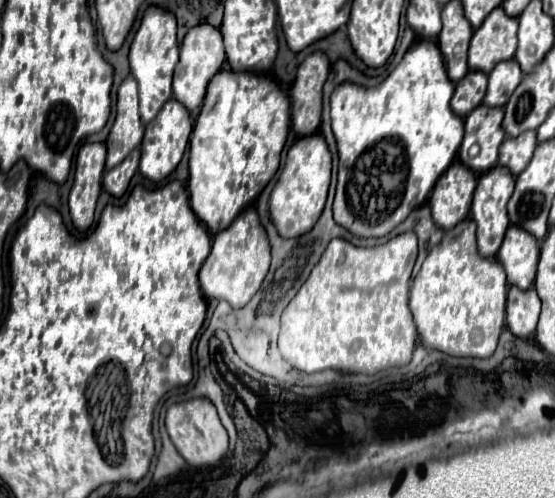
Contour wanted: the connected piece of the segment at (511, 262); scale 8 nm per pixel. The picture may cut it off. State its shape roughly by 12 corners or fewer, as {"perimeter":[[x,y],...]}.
{"perimeter":[[509,227],[497,259],[509,285],[529,289],[539,263],[537,239]]}

